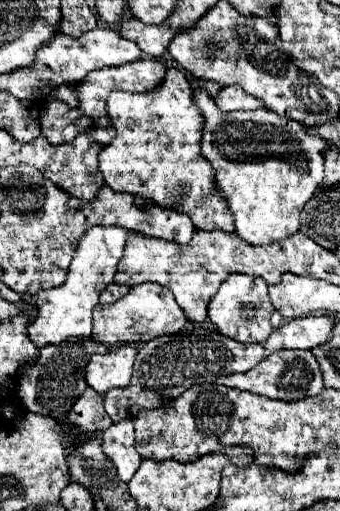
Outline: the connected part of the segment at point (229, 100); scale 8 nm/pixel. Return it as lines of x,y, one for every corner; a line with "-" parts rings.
229,85
229,87
219,89
219,93
215,97
215,105
223,113
229,113
229,111
239,111
239,109
257,109
263,103
259,103
257,99
251,99
241,87

